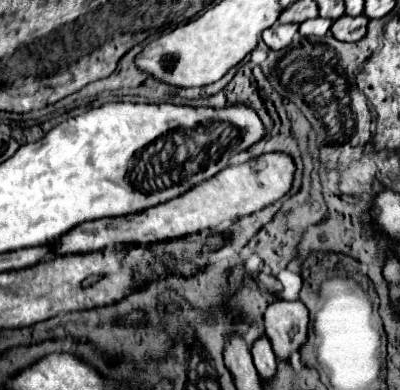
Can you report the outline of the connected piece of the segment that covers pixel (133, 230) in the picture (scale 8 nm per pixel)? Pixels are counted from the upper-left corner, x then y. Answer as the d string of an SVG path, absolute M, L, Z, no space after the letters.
M284 152L262 154L254 160L248 160L244 164L230 166L230 168L218 172L218 176L212 176L210 180L200 182L198 186L190 188L190 192L186 192L184 196L168 200L164 204L152 206L152 208L136 212L136 214L84 222L78 228L70 230L60 240L56 240L54 254L94 252L94 250L102 250L112 244L150 244L150 242L180 238L180 236L186 236L192 232L216 228L226 220L234 222L236 218L258 212L264 206L286 196L292 186L294 172L296 172L296 164L290 154L284 154Z

